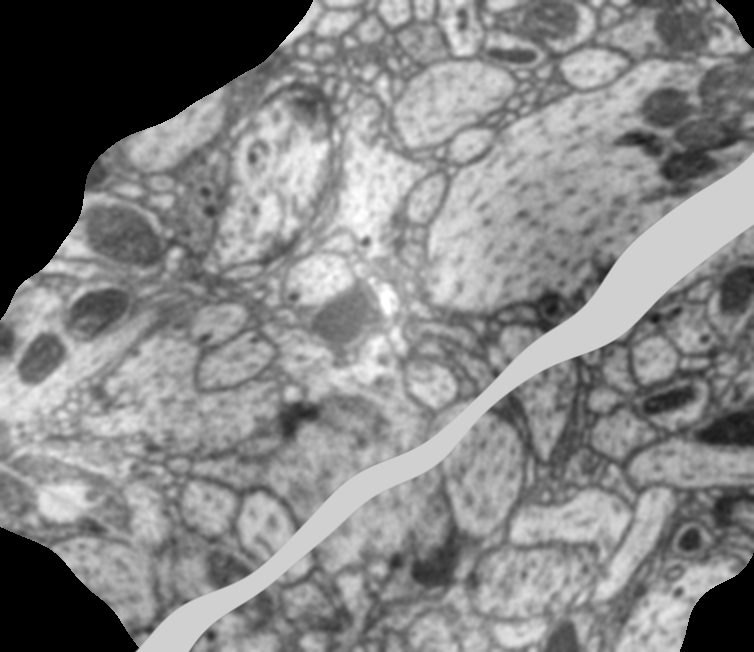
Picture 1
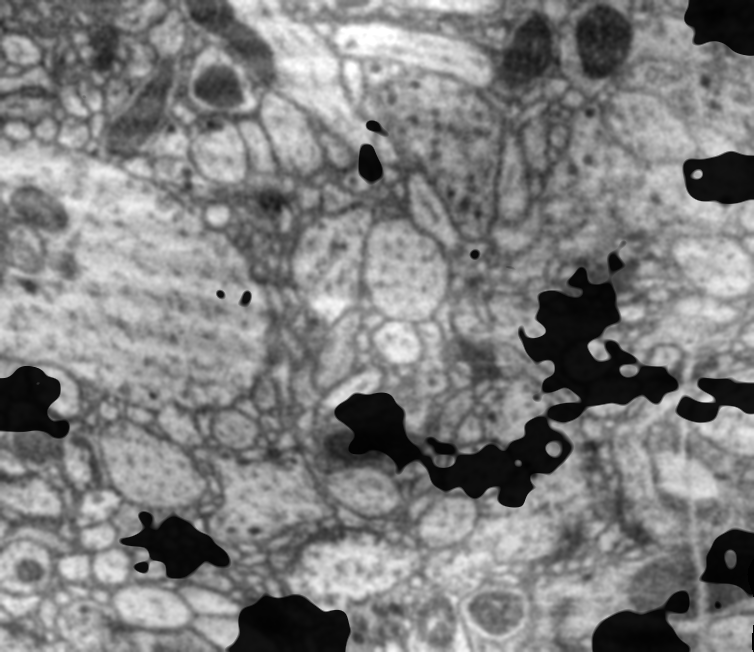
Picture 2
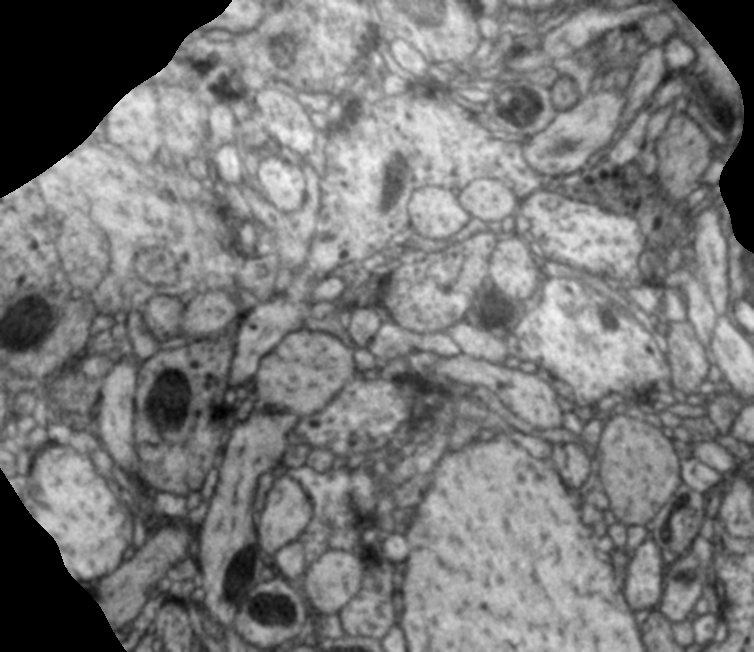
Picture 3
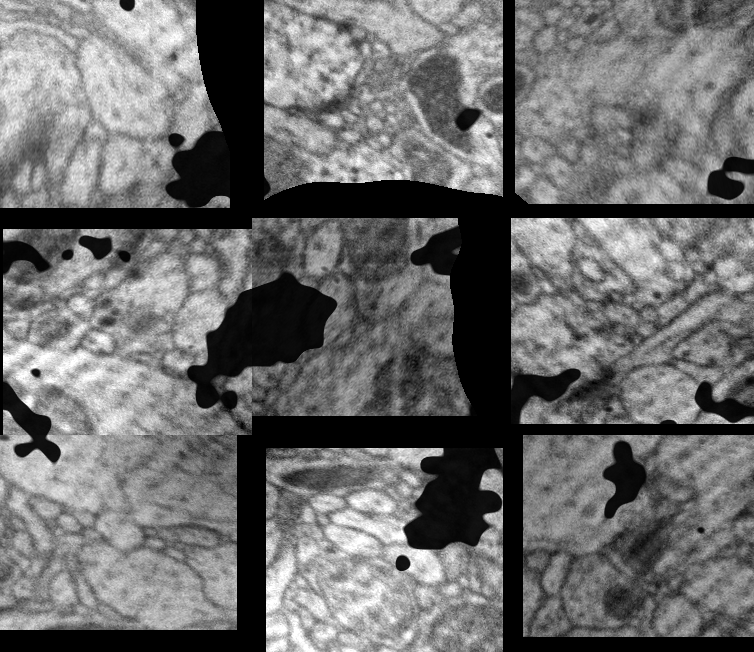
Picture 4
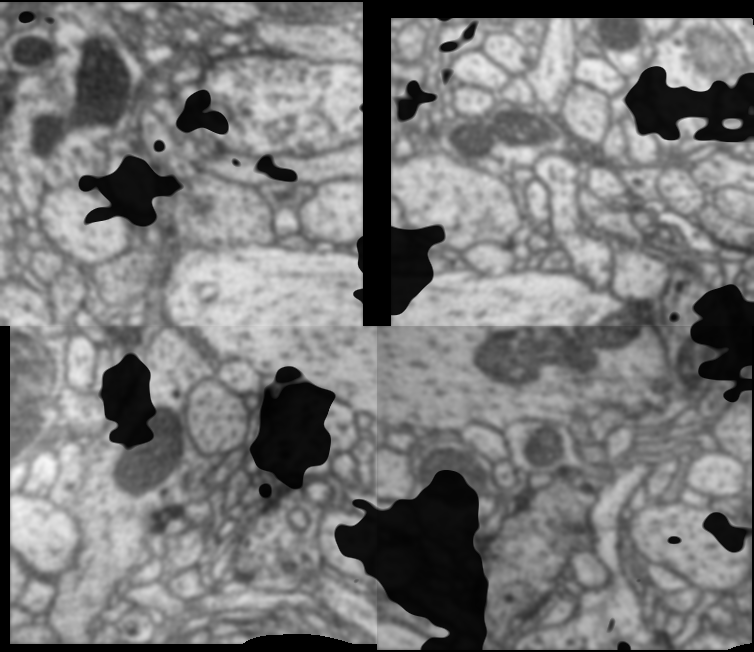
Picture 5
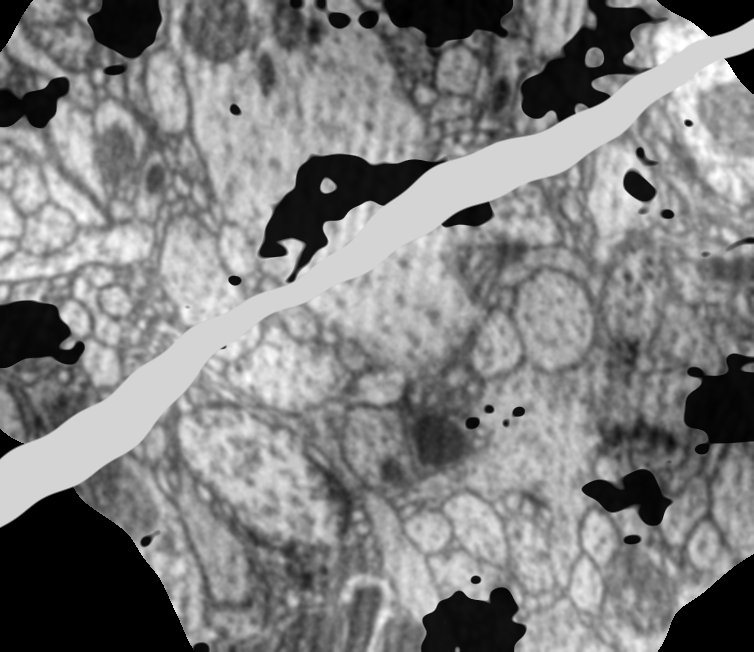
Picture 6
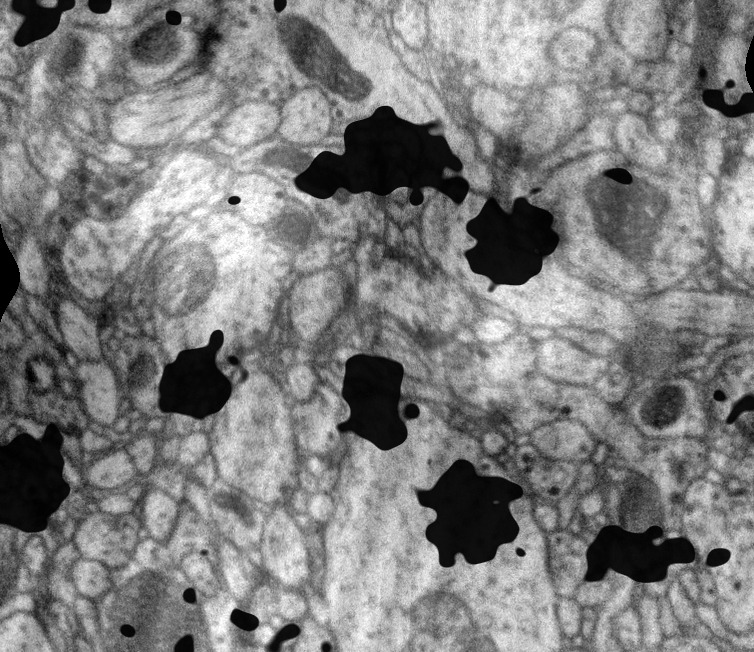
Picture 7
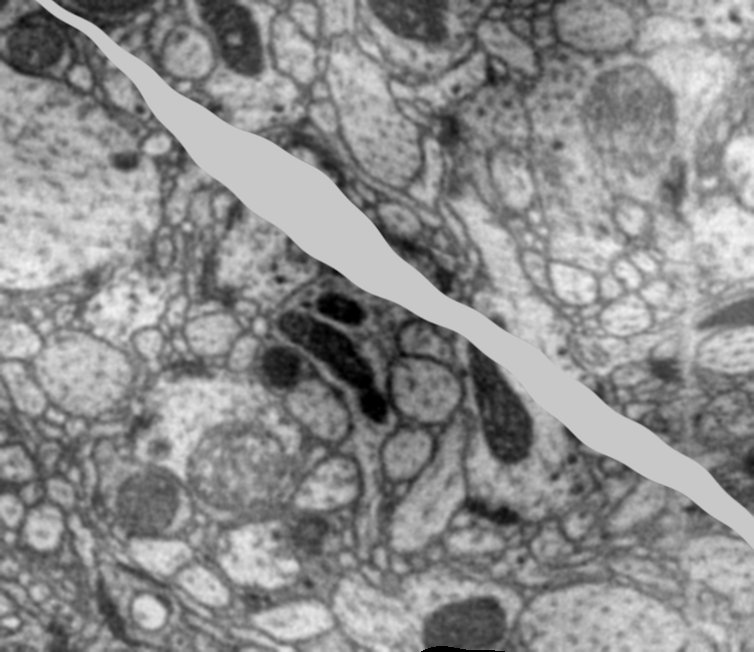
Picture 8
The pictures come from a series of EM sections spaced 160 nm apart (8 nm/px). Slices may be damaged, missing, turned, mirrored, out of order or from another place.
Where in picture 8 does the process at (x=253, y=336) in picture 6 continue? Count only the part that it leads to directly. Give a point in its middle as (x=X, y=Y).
(x=81, y=375)

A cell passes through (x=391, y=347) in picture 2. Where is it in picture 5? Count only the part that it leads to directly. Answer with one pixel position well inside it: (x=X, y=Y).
(x=238, y=373)

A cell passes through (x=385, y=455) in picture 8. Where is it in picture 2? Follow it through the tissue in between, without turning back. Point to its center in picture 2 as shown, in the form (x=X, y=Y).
(x=448, y=520)

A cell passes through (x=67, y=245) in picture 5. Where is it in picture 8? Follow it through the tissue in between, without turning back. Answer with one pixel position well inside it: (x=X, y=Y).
(x=426, y=390)

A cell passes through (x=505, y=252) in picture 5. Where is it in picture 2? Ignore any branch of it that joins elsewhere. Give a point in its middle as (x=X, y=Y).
(x=180, y=427)

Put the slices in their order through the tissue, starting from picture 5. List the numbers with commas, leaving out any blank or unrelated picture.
5, 4, 6, 1, 2, 3, 7, 8

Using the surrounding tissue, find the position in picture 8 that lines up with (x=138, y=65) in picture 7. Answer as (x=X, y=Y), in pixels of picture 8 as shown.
(x=464, y=566)

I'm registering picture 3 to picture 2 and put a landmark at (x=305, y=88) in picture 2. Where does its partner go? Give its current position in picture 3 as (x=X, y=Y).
(x=233, y=530)

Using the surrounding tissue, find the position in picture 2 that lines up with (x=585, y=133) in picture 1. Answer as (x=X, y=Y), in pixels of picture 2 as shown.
(x=106, y=340)

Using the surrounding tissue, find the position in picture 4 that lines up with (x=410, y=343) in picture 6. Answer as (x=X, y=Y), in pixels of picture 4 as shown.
(x=571, y=498)

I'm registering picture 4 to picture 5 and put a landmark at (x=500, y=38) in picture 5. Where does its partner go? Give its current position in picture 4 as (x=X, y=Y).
(x=352, y=549)

